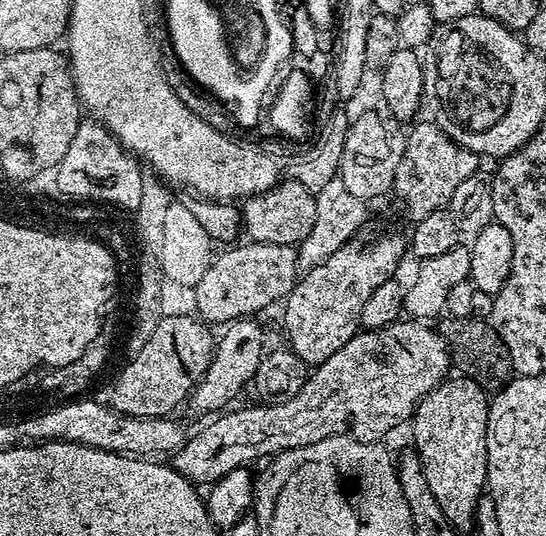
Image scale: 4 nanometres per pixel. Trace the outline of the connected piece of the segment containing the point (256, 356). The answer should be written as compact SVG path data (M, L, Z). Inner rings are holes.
M256 317L234 319L223 328L224 336L219 336L215 344L210 365L202 377L202 381L192 391L190 404L198 414L204 415L207 411L220 413L229 406L228 403L244 386L253 382L255 371L266 354L264 347L264 331L260 328L261 320ZM228 403L228 404L227 404Z

